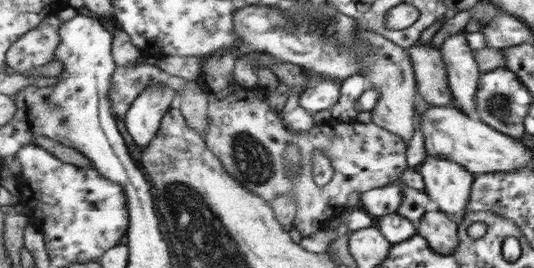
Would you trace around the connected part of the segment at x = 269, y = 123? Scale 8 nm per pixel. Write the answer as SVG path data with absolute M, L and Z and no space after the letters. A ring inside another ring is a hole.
M234 47L227 52L202 58L203 75L199 83L210 98L210 125L204 138L207 146L223 161L228 173L240 181L245 189L269 201L280 196L295 197L294 227L301 238L314 235L344 214L350 193L361 195L394 184L409 169L407 143L396 133L374 122L334 121L315 125L308 131L289 130L282 121L281 113L270 109L266 103L267 91L259 86L241 86L235 80L235 67L240 57L241 50ZM289 143L295 143L303 151L303 169L295 173L296 177L287 176L284 152ZM317 151L323 151L335 169L331 183L325 187L315 182L313 164Z

